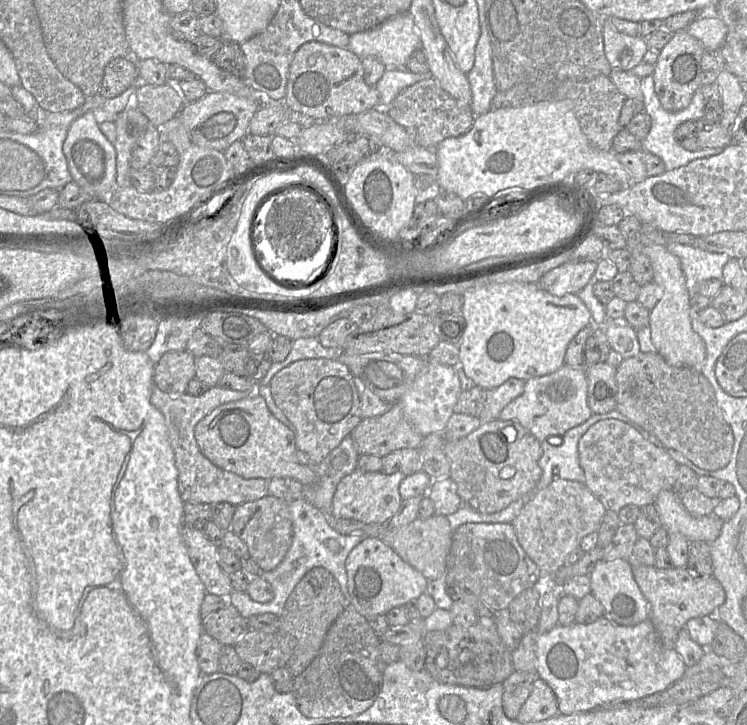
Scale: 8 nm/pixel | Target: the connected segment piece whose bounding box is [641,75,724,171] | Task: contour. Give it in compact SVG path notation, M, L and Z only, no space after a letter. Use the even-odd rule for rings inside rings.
M651 75L641 78L641 90L644 96L643 103L645 112L651 118L651 129L644 140L641 141L641 147L643 150L658 156L664 162L667 171L686 166L696 159L718 155L724 150L724 148L703 148L698 151L690 151L683 148L674 137L674 132L680 124L686 121L703 119L706 101L699 91L693 95L686 108L677 112L668 112L662 107L659 101Z

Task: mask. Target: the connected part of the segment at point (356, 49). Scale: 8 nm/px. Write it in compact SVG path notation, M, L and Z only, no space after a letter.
M409 12L397 14L374 28L350 35L348 49L359 58L374 56L386 69L404 69L412 53L420 47L419 31Z

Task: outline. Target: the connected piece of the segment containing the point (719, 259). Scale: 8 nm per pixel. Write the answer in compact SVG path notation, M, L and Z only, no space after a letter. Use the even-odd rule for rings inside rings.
M678 243L668 244L667 249L680 261L690 297L696 293L700 282L713 278L723 280L723 268L730 259L727 254Z

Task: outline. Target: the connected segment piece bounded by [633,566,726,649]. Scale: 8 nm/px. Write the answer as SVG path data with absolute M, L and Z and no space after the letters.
M637 566L633 567L633 576L648 602L648 620L656 630L661 644L667 649L674 649L678 634L688 620L714 615L726 597L725 591L714 577L699 576L688 568Z

